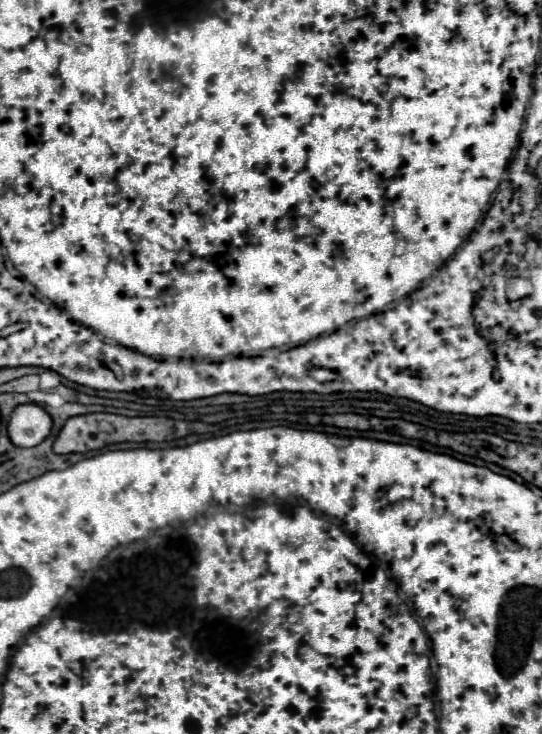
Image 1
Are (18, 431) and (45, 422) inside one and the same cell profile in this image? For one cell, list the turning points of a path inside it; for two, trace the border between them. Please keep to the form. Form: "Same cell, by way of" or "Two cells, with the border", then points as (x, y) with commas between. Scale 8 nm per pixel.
Same cell, by way of (18, 429)

